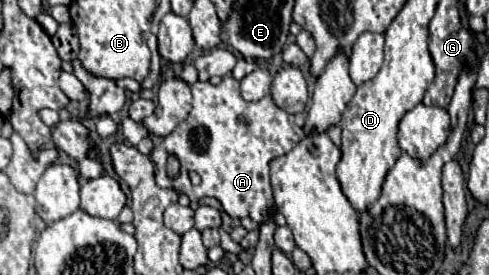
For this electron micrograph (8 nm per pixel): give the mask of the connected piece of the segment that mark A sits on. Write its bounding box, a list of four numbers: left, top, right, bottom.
[150,77,304,223]

